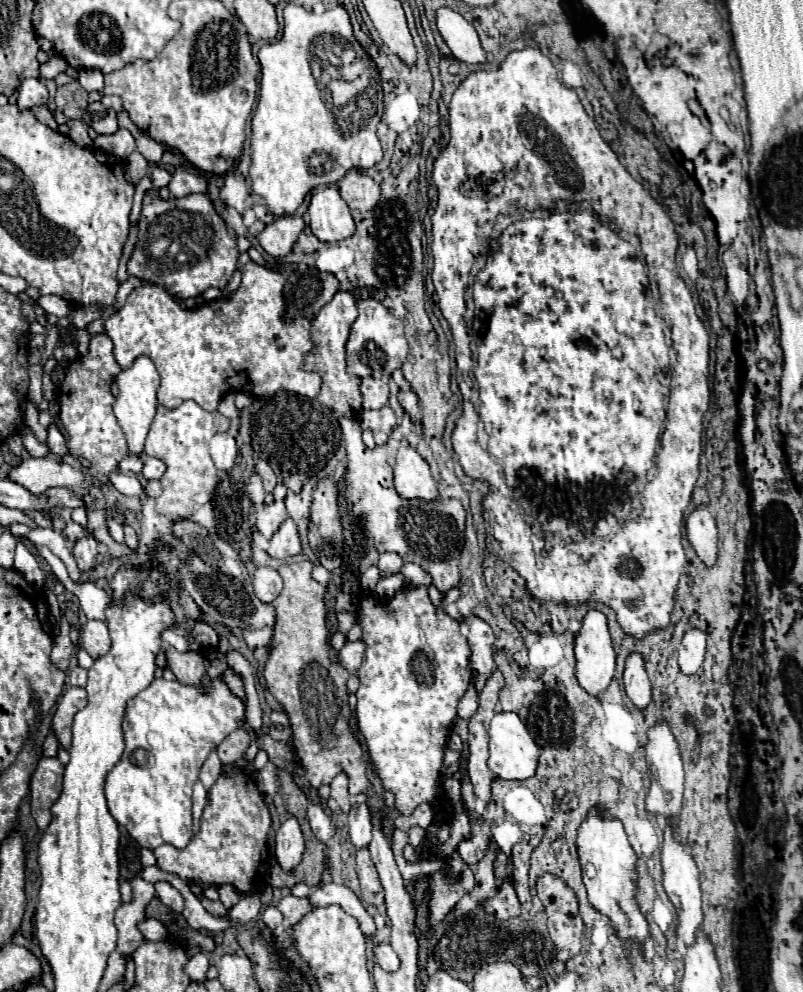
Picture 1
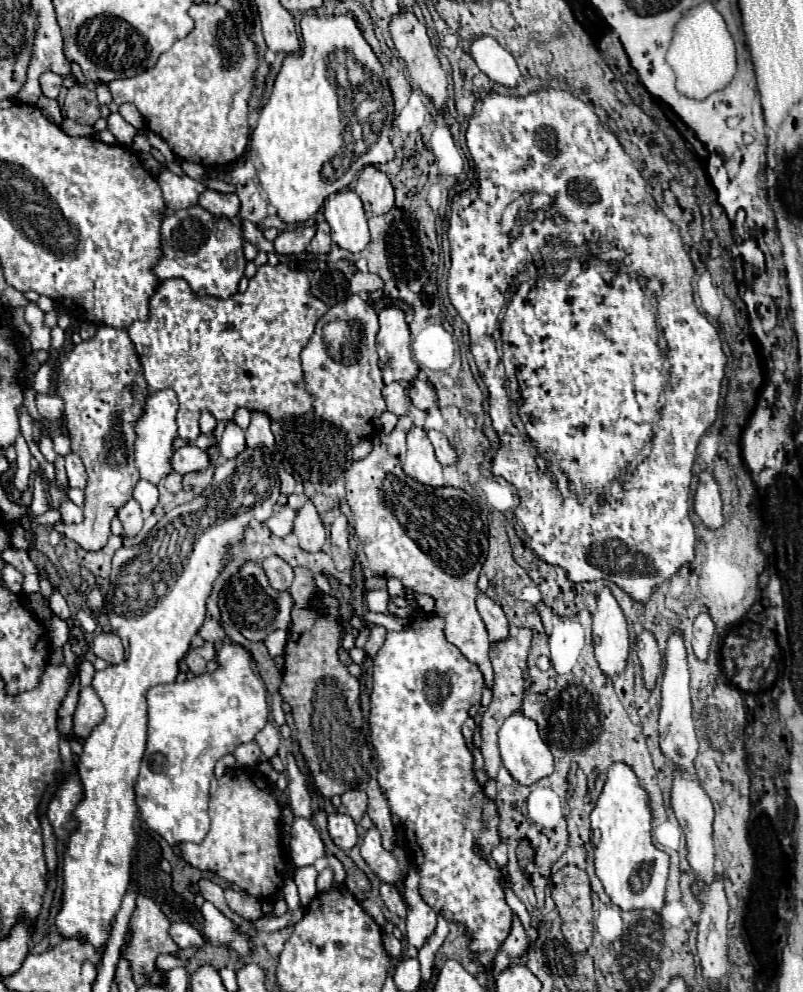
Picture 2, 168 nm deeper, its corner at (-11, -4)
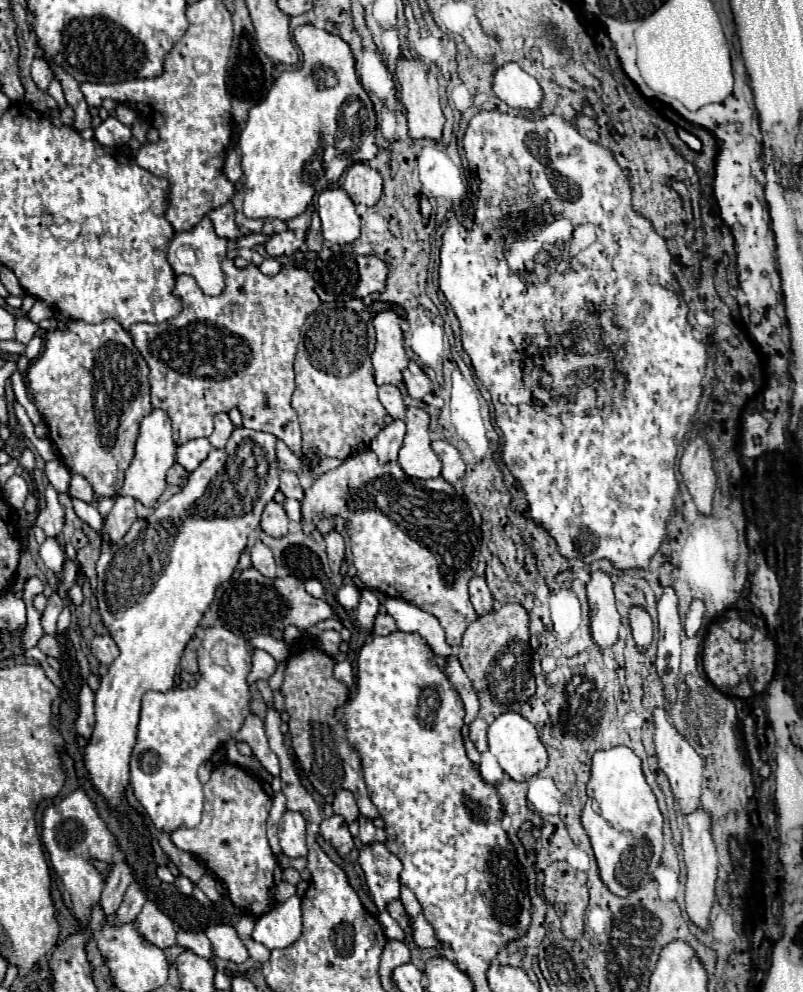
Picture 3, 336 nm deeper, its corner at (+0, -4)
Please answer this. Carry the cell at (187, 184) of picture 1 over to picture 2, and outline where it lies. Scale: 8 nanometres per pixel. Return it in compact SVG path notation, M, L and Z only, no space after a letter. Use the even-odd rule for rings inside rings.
M205 190L199 196L199 204L219 218L235 218L239 214L239 198L237 194L219 194L213 190Z

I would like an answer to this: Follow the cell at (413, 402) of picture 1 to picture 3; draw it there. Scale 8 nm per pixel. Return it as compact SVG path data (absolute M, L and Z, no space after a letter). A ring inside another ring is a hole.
M406 368L406 370L404 370L404 384L406 384L408 396L410 396L410 398L416 398L416 400L422 400L426 394L432 392L432 382L428 380L428 376L426 376L424 372L412 374L412 372Z

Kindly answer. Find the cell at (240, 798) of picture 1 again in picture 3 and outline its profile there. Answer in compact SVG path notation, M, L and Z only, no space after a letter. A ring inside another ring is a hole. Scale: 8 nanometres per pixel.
M220 762L208 784L204 786L204 818L196 828L172 832L170 838L176 848L196 856L210 872L216 874L230 888L230 900L242 912L254 918L266 914L268 902L274 896L274 868L276 858L268 846L266 820L272 800L262 786L242 768Z

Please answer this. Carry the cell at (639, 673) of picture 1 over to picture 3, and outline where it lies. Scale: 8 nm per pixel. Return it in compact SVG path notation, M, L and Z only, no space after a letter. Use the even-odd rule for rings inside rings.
M630 608L630 628L632 628L632 636L634 636L634 644L638 648L640 654L646 654L652 642L652 618L648 616L646 610L642 608Z

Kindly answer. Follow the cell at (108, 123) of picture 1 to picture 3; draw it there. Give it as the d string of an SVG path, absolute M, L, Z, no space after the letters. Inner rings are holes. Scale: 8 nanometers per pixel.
M110 116L108 120L104 120L98 128L94 138L102 144L102 146L112 146L112 148L122 148L128 144L128 140L132 138L132 130L130 126L122 124L118 118Z

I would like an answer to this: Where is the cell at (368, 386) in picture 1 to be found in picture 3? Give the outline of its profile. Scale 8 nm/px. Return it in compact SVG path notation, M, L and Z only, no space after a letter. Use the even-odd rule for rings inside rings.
M390 384L380 386L378 388L378 398L392 418L400 418L400 420L404 418L404 402L402 402L400 390L396 386L390 386Z

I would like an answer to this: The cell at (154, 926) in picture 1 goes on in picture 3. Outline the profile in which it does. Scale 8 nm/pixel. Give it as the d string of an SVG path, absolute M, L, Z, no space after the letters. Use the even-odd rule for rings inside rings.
M178 930L176 932L176 944L192 950L194 954L202 956L202 958L212 958L212 946L208 944L208 938L204 936L204 932L184 932Z

